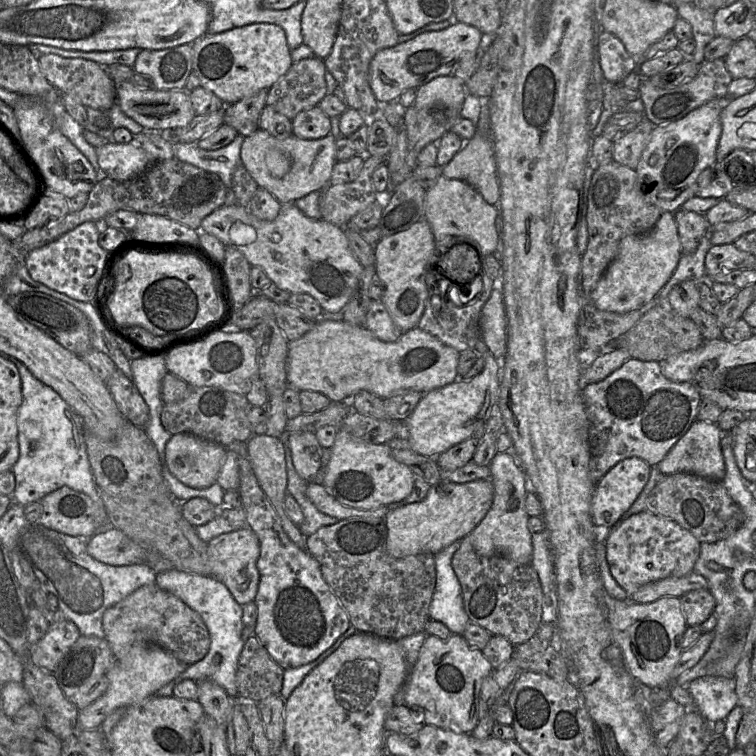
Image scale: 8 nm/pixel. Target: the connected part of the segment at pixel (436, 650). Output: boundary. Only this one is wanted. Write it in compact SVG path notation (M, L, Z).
M451 634L446 640L427 635L410 674L406 666L404 706L421 709L426 725L469 734L479 723L477 706L482 682L493 670L482 651L471 647L462 635Z

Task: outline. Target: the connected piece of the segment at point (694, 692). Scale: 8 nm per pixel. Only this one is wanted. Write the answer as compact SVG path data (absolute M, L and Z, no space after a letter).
M704 676L687 686L694 708L708 724L725 720L737 705L736 683L733 678Z

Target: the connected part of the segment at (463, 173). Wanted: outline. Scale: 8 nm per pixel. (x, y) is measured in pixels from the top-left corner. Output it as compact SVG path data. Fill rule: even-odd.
M476 133L470 140L465 140L463 147L442 167L441 173L448 179L467 182L491 205L500 198L494 147L488 136Z

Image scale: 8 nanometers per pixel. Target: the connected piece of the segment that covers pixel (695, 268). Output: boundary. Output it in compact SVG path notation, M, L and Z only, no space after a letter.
M710 228L703 236L695 252L690 254L682 253L671 278L659 294L643 307L642 315L652 307L662 302L667 302L668 295L675 285L686 280L704 281L707 279L705 275L705 257L712 246Z

